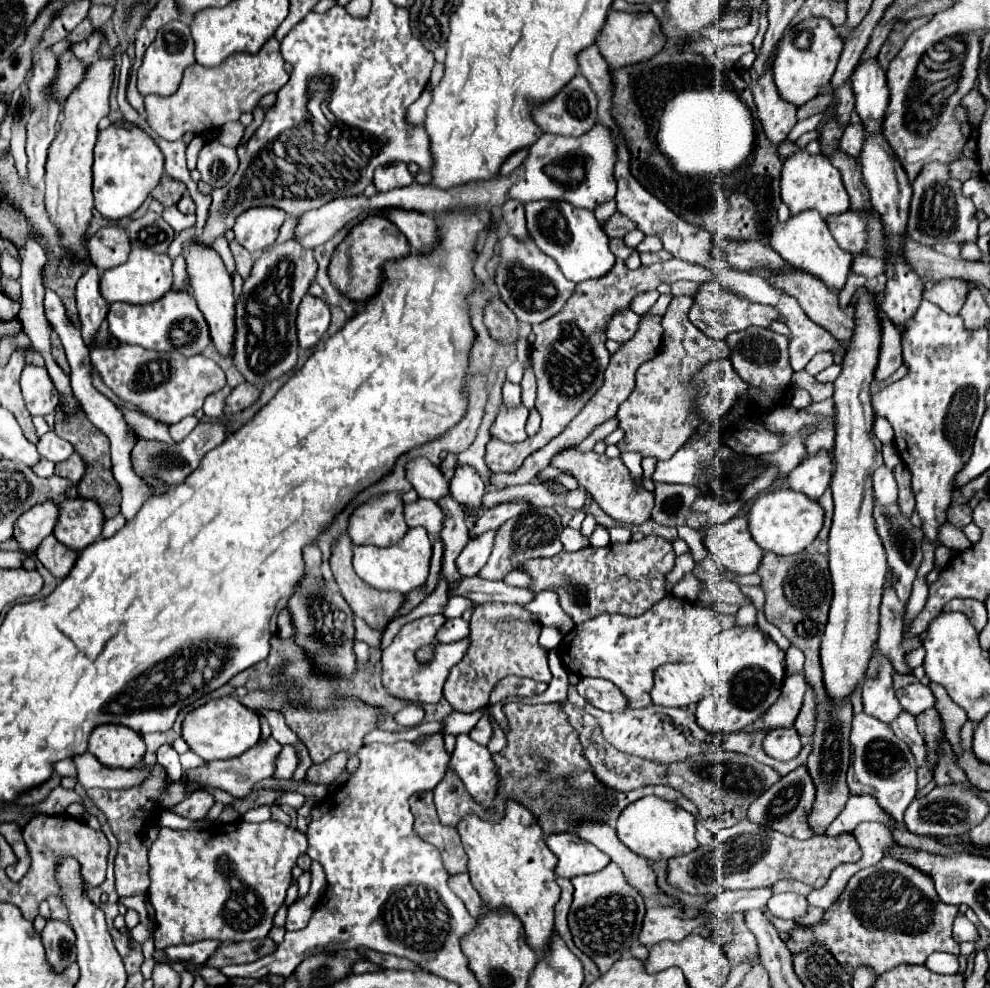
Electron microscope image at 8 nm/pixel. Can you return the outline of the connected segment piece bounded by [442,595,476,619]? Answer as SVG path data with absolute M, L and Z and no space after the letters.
M457 595L449 599L448 604L446 605L446 608L442 614L447 619L461 617L466 610L475 606L476 604L469 599Z

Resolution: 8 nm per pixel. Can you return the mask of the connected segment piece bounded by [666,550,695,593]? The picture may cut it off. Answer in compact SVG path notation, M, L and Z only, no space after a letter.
M690 550L676 558L673 570L666 576L667 590L671 593L672 588L684 575L692 572L695 567Z

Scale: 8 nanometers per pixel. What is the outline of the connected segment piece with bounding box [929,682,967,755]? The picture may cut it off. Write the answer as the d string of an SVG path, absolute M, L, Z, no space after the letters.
M930 682L929 687L934 696L936 696L935 708L940 712L940 717L944 722L946 739L952 746L956 755L962 754L962 745L959 733L967 720L967 715L960 706L952 701L943 686Z

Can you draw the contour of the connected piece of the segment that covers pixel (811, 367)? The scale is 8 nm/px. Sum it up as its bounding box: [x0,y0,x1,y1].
[804,352,834,376]

